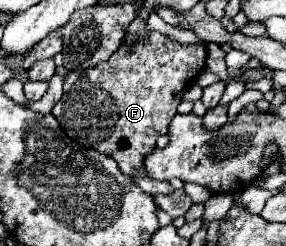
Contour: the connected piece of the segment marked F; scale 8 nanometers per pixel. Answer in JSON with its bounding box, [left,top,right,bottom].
[52,16,206,178]

